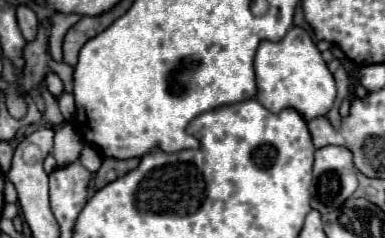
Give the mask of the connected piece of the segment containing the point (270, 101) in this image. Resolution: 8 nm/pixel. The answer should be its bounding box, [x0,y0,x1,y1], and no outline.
[255,28,335,122]

